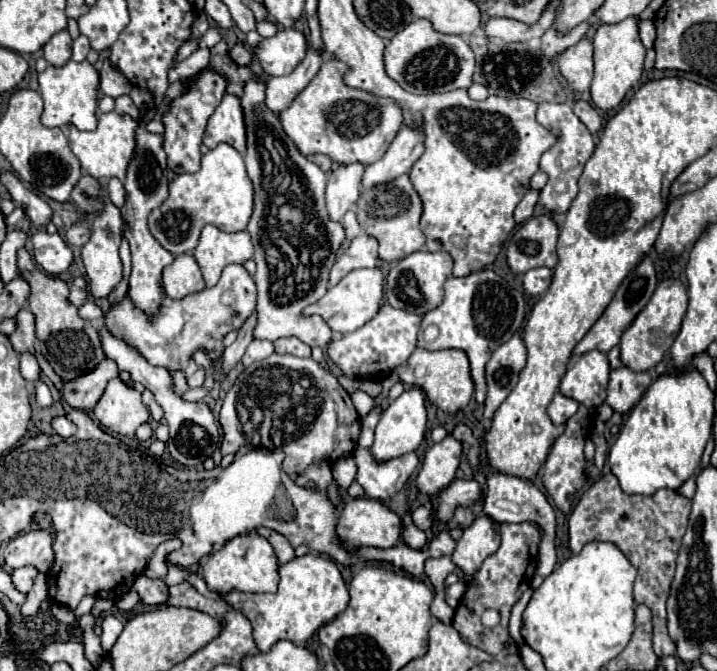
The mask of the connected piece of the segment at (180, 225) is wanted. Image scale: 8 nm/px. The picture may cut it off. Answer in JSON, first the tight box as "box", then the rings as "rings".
{"box":[148,143,254,257],"rings":[[[220,143],[216,149],[202,157],[202,169],[196,173],[176,175],[168,187],[168,199],[156,207],[148,217],[148,227],[154,239],[170,251],[174,257],[194,251],[198,235],[204,225],[212,223],[220,231],[244,231],[252,215],[254,191],[246,175],[242,155],[228,143]]]}

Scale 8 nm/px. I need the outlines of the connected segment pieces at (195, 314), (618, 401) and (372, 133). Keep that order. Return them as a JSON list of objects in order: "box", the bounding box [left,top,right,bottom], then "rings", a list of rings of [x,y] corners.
[{"box":[104,265,258,371],"rings":[[[230,265],[226,267],[226,271],[222,271],[218,285],[210,289],[188,295],[182,301],[172,301],[164,297],[162,311],[152,323],[126,297],[120,305],[112,307],[106,313],[104,325],[116,337],[122,337],[130,345],[134,345],[140,351],[140,355],[146,357],[152,365],[164,367],[168,371],[184,371],[188,367],[190,357],[196,351],[204,351],[210,363],[216,363],[222,357],[224,337],[230,331],[236,331],[244,325],[244,321],[256,309],[256,299],[258,295],[256,295],[256,283],[252,275],[244,269],[244,265]]]},{"box":[606,367,652,415],"rings":[[[618,367],[610,373],[606,403],[620,415],[626,415],[652,383],[650,373],[634,373],[628,367]]]},{"box":[282,59,404,165],"rings":[[[328,59],[322,63],[318,75],[282,113],[282,125],[302,155],[324,153],[338,163],[358,161],[370,165],[386,153],[388,145],[400,131],[404,121],[402,107],[390,97],[376,97],[370,91],[348,87],[344,83],[344,73],[348,69],[350,67],[340,59]]]}]

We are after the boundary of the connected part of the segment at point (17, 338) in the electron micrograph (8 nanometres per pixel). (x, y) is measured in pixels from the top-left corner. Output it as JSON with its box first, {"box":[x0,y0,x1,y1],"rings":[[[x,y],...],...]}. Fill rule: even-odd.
{"box":[10,309,36,355],"rings":[[[22,309],[16,315],[18,327],[16,331],[10,335],[12,347],[18,355],[22,353],[34,353],[34,341],[36,341],[36,333],[34,333],[34,315],[30,313],[30,309]]]}

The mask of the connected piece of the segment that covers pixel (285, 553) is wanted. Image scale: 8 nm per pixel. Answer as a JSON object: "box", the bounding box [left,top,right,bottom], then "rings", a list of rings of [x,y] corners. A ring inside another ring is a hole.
{"box":[256,527,294,563],"rings":[[[258,527],[256,533],[270,541],[270,545],[274,547],[274,553],[276,553],[280,563],[286,563],[286,561],[294,559],[294,547],[288,543],[288,539],[284,535],[280,535],[280,533],[272,531],[272,529],[266,529],[266,527]]]}

